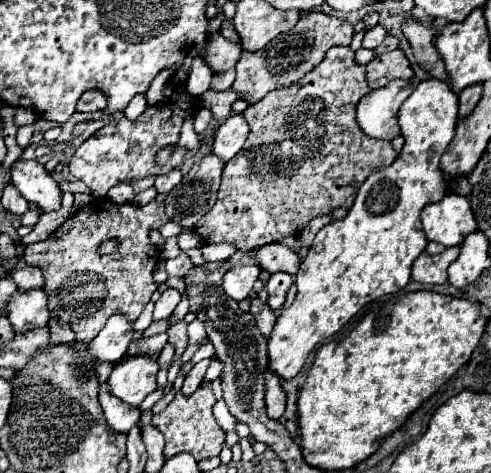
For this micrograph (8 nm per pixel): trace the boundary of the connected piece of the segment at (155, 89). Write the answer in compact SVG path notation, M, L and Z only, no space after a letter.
M168 69L163 70L161 74L157 74L157 78L151 82L151 86L149 86L149 90L147 90L147 102L149 102L149 104L157 104L157 102L167 100L167 98L161 94L161 88L163 88L163 84L165 84L169 78L171 78L171 72L169 72Z

